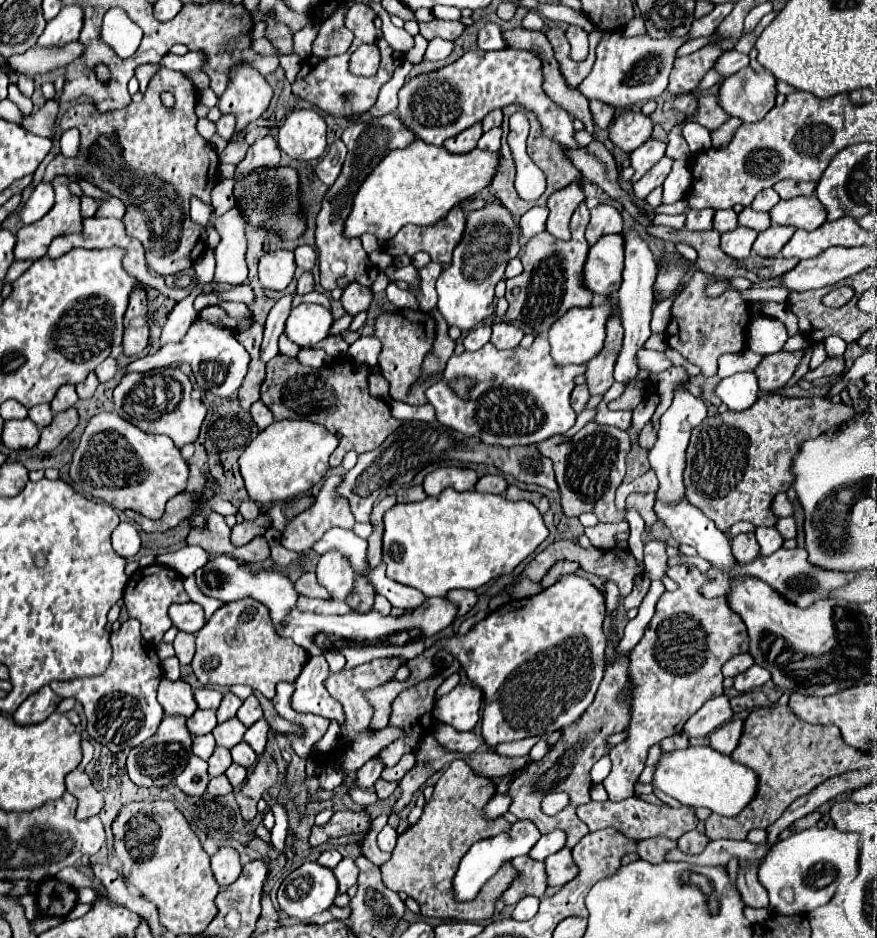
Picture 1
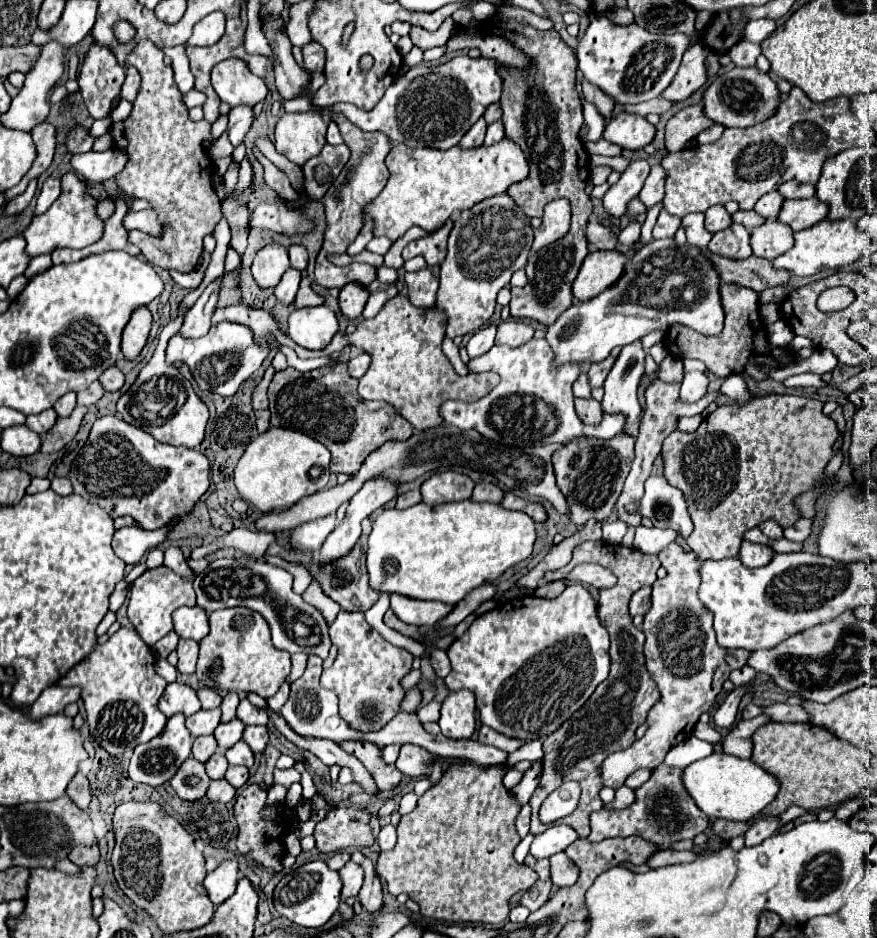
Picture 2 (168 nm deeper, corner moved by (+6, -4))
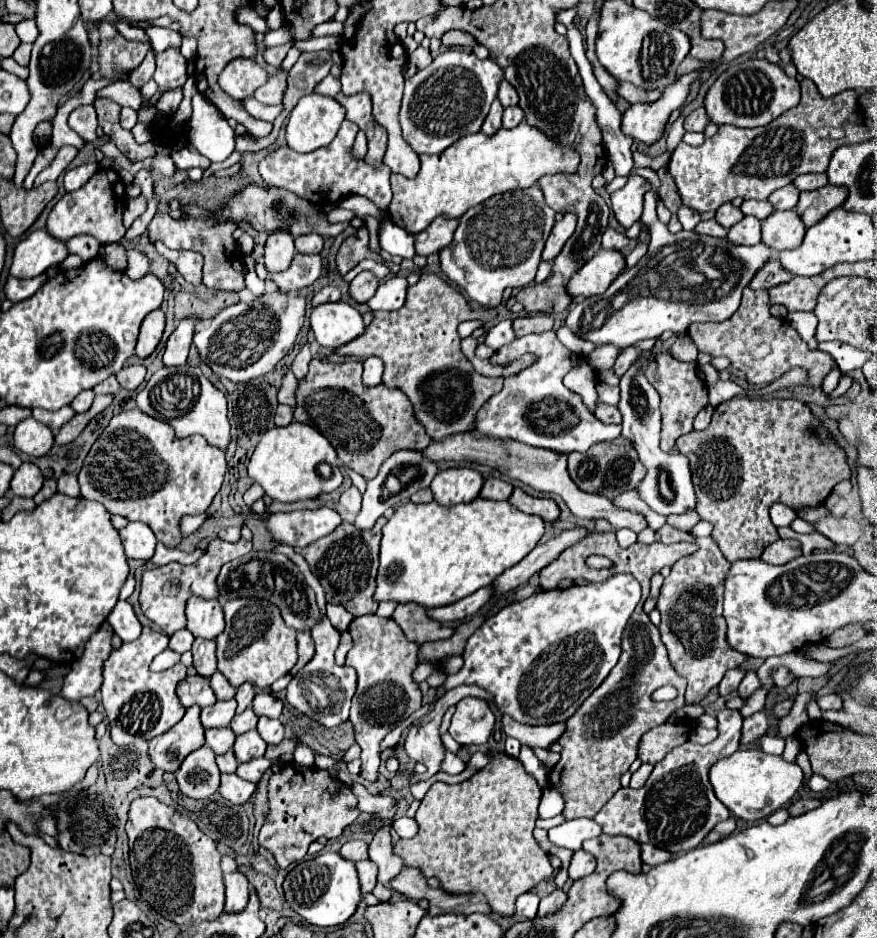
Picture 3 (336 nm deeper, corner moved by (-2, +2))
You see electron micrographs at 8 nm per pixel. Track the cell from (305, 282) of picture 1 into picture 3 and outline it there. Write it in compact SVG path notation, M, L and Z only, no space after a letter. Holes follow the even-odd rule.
M325 286L311 298L311 306L319 306L325 302L337 302L337 300L341 300L341 292L335 286Z

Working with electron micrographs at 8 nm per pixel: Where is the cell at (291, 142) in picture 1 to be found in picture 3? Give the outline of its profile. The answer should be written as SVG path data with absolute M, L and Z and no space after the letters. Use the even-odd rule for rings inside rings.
M307 94L289 114L285 128L287 146L295 152L313 152L327 146L341 122L345 120L345 110L329 96Z

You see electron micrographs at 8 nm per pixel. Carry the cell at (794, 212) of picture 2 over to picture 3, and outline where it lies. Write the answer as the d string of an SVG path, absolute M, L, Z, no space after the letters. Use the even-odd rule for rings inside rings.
M827 184L821 190L801 192L795 212L799 214L799 218L803 220L805 226L813 226L821 218L825 218L831 210L839 208L845 202L845 198L847 198L845 188L837 188L837 186Z

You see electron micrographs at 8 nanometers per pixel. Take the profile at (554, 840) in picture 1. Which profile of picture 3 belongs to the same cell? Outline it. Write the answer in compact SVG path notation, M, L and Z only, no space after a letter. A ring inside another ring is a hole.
M575 818L565 820L563 824L549 830L549 840L555 846L567 848L567 850L579 850L581 844L589 838L595 838L601 834L601 828L595 820L589 818Z

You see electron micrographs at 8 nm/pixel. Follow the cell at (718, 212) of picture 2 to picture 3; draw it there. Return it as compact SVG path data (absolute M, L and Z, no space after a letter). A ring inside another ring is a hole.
M731 202L729 204L723 204L717 212L715 212L715 220L721 224L721 226L725 226L727 230L733 226L733 224L737 224L737 220L741 220L743 218L743 212L739 210L739 208L735 208Z

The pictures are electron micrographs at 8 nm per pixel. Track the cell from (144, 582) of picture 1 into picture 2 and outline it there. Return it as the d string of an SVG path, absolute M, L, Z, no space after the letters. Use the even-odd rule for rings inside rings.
M193 560L191 570L193 576L191 578L181 578L179 574L175 574L171 568L167 566L159 566L155 570L147 570L143 576L139 576L133 584L131 584L131 596L129 596L129 620L133 622L133 626L137 628L137 632L141 634L141 638L145 640L145 644L153 646L157 640L161 640L165 634L169 634L173 630L173 610L177 610L179 606L195 606L195 590L193 590L193 580L197 574L201 574L205 568L209 566L209 560Z

